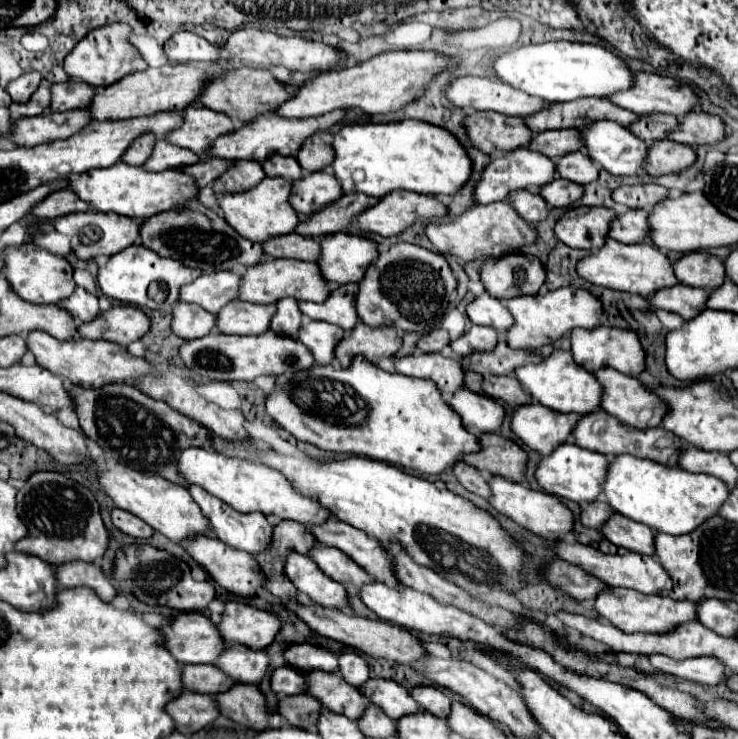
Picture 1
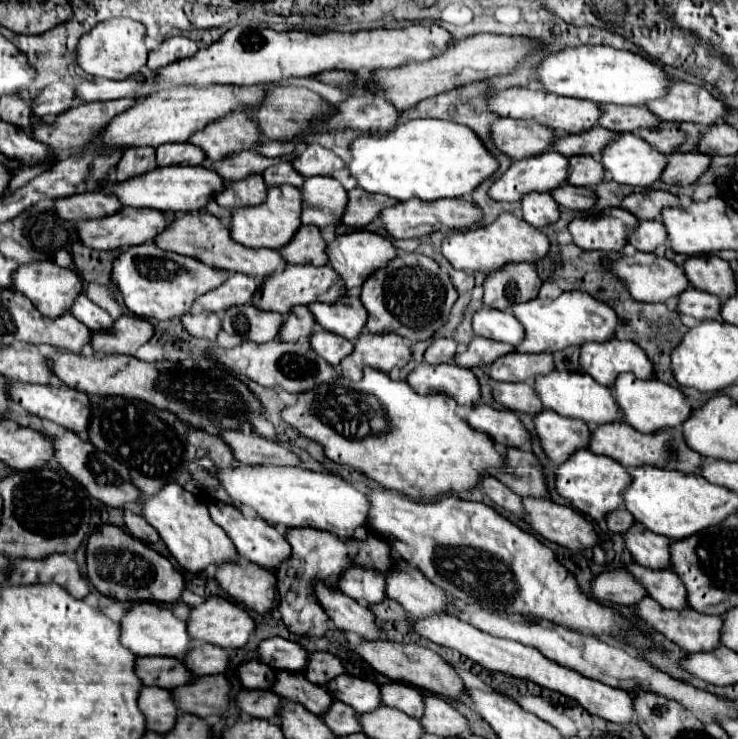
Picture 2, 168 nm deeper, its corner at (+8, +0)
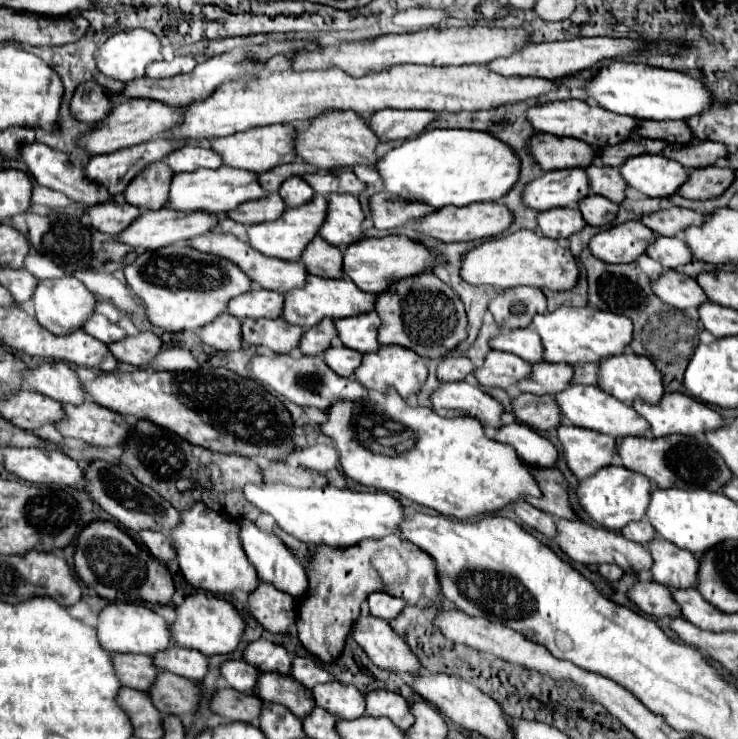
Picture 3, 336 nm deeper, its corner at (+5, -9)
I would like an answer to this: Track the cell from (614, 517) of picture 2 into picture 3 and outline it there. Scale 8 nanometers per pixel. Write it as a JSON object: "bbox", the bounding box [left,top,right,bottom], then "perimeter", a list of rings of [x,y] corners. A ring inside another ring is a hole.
{"bbox":[622,518,656,546],"perimeter":[[[644,518],[644,520],[640,520],[640,522],[628,524],[628,526],[622,530],[622,534],[624,534],[624,538],[628,538],[628,540],[632,540],[632,542],[638,542],[638,544],[646,546],[646,544],[652,542],[652,538],[656,536],[656,530],[654,530],[652,524]]]}

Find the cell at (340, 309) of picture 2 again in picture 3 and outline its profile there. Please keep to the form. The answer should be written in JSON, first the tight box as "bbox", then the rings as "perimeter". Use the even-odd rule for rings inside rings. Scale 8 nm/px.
{"bbox":[334,312,380,354],"perimeter":[[[376,312],[350,316],[334,320],[338,328],[338,338],[344,342],[344,346],[358,350],[362,354],[368,354],[372,350],[378,350],[380,344],[376,340],[376,330],[380,326],[380,318]]]}

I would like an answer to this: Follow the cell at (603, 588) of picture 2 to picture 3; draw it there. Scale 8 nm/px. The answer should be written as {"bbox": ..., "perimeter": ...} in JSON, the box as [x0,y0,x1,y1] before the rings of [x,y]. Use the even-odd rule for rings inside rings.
{"bbox":[628,580,680,618],"perimeter":[[[638,580],[630,588],[628,596],[648,616],[654,616],[654,618],[662,618],[662,616],[678,618],[680,616],[680,606],[676,606],[676,600],[672,598],[670,590],[666,586],[662,586],[662,584],[658,584],[658,582]]]}

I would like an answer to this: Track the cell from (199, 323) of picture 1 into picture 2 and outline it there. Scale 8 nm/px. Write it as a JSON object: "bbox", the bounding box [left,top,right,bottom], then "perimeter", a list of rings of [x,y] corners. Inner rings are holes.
{"bbox":[181,311,221,341],"perimeter":[[[209,311],[181,315],[181,325],[187,329],[189,335],[199,337],[199,339],[207,339],[207,341],[215,341],[217,331],[221,329],[219,317],[215,313],[209,313]]]}

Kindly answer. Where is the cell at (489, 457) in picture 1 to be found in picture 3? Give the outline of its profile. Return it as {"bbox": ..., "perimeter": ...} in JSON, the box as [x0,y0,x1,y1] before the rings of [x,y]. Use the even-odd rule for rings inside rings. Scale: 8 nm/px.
{"bbox":[528,468,578,520],"perimeter":[[[534,468],[534,478],[542,490],[542,498],[528,498],[528,502],[556,518],[578,520],[568,500],[568,482],[558,468]]]}

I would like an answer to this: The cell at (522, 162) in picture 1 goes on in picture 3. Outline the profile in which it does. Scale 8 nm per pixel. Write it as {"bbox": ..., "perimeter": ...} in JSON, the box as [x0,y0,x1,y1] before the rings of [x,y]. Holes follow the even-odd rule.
{"bbox":[524,168,590,210],"perimeter":[[[582,168],[554,170],[536,178],[524,190],[524,204],[536,210],[578,206],[580,200],[590,196],[588,176]]]}

